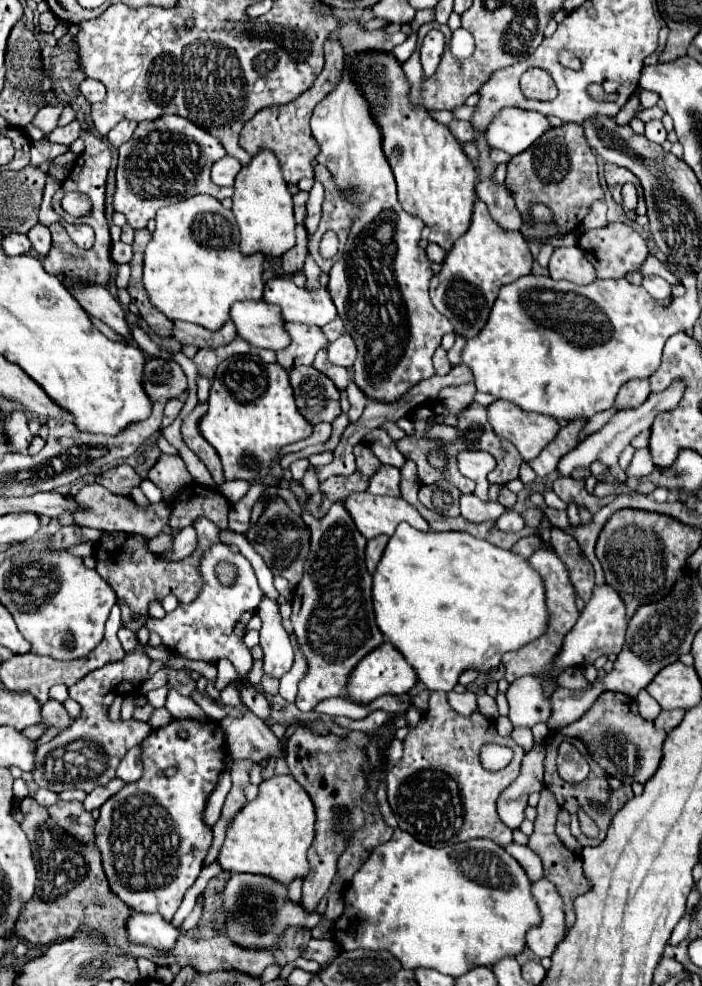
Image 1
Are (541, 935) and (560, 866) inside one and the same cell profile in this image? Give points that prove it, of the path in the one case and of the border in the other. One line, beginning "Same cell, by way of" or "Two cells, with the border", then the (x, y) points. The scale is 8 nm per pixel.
Two cells, with the border (544, 877), (558, 889), (565, 906), (566, 924), (570, 928)

